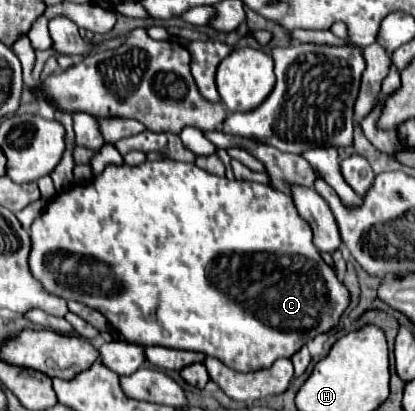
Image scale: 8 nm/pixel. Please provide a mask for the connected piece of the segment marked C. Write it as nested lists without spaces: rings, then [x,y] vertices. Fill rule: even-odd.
[[[146,160],[142,166],[126,166],[126,164],[110,164],[104,168],[102,174],[92,178],[86,184],[76,184],[70,190],[58,194],[50,204],[48,212],[34,220],[30,228],[32,250],[30,250],[30,272],[34,278],[46,288],[46,292],[64,298],[82,302],[98,312],[102,312],[108,322],[128,340],[140,346],[166,346],[178,350],[194,350],[204,352],[206,356],[216,356],[226,362],[230,368],[238,372],[254,372],[262,368],[270,368],[278,358],[290,358],[296,354],[310,338],[332,330],[338,324],[338,318],[346,310],[350,302],[350,294],[344,284],[336,278],[334,270],[320,258],[316,246],[312,244],[312,230],[308,222],[304,222],[292,202],[290,196],[274,190],[268,184],[258,182],[242,182],[242,180],[228,180],[206,170],[174,162],[174,160],[160,160],[150,162]]]

